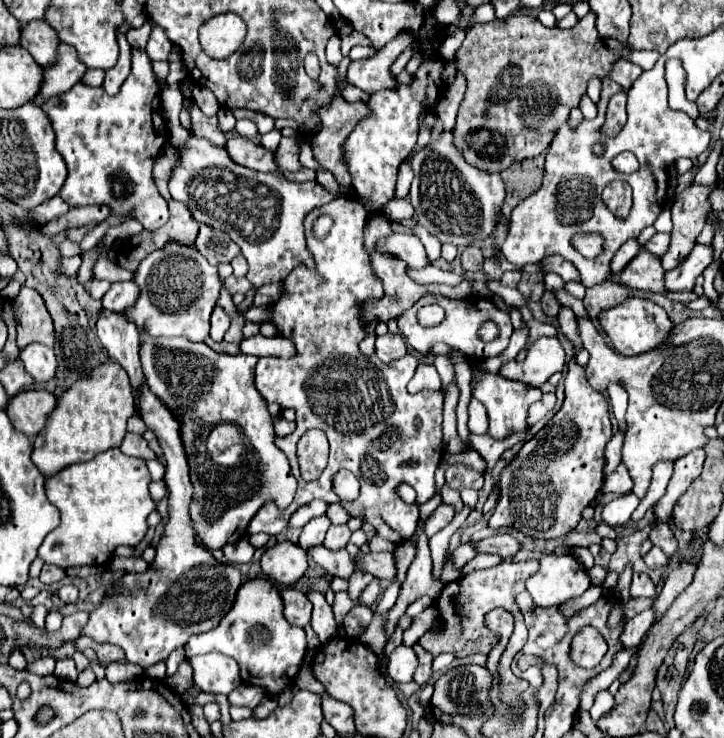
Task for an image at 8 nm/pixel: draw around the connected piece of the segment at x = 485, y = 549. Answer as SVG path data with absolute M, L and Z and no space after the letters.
M496 534L474 542L474 550L476 554L500 554L502 558L512 558L520 550L520 544L508 534Z

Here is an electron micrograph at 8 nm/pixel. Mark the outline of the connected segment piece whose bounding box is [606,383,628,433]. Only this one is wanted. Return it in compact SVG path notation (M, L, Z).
M610 383L606 390L619 429L626 432L627 424L625 414L628 406L628 394L623 387L617 383Z

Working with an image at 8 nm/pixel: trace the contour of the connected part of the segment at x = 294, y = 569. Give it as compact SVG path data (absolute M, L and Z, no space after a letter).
M278 542L262 554L262 572L282 584L294 584L308 568L306 550L294 542Z

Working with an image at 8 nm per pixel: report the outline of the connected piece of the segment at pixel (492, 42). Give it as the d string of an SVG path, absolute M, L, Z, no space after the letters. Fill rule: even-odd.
M590 10L574 28L560 30L542 26L532 14L512 14L486 24L474 24L468 30L466 40L454 54L454 66L466 76L468 88L452 130L454 146L464 154L466 162L488 170L490 174L500 174L514 162L538 156L548 148L552 134L564 124L570 110L578 106L588 80L592 76L604 78L618 60L598 36L595 20L596 15Z

